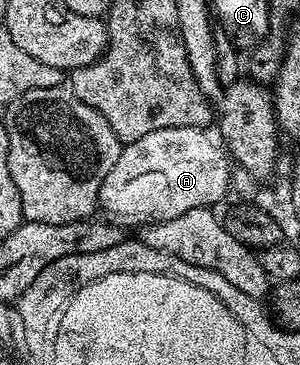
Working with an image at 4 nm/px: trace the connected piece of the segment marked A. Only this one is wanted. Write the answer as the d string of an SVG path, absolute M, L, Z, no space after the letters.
M199 126L150 132L150 136L142 136L142 140L121 149L114 168L102 180L99 205L103 209L105 206L113 219L135 224L174 220L174 216L182 216L190 208L215 207L215 202L227 196L232 182L229 155L220 150Z

